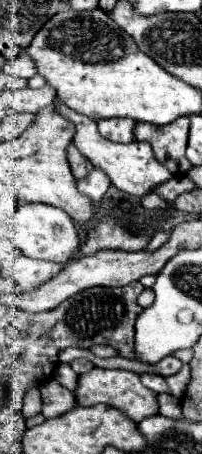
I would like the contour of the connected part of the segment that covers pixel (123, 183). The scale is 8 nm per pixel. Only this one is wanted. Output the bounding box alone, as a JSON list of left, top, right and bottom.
[55,101,173,197]

